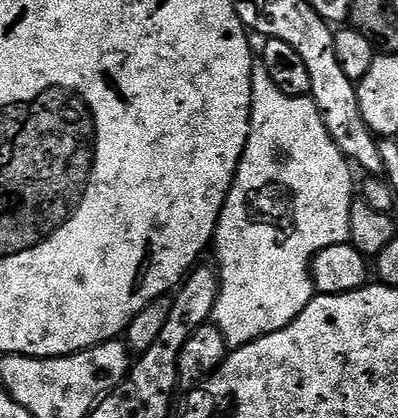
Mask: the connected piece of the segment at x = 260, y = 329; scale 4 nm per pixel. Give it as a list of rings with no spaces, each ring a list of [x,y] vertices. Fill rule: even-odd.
[[[260,63],[254,64],[253,119],[249,123],[247,147],[241,156],[241,162],[237,168],[233,186],[227,195],[223,211],[219,215],[219,223],[213,233],[213,240],[211,242],[211,253],[217,256],[215,268],[218,277],[221,279],[221,290],[215,299],[211,321],[212,324],[219,327],[219,331],[223,331],[223,339],[229,346],[240,347],[242,345],[250,345],[252,341],[258,341],[260,337],[266,337],[277,330],[285,329],[306,309],[307,303],[313,301],[317,293],[313,285],[313,257],[324,247],[343,245],[349,241],[350,213],[355,200],[355,181],[353,185],[353,173],[349,168],[351,168],[349,158],[345,157],[339,147],[332,141],[332,137],[323,125],[323,119],[320,118],[319,111],[316,109],[312,98],[310,96],[292,97],[291,95],[283,95],[283,91],[279,87],[275,87],[275,83],[271,83],[265,68]]]

